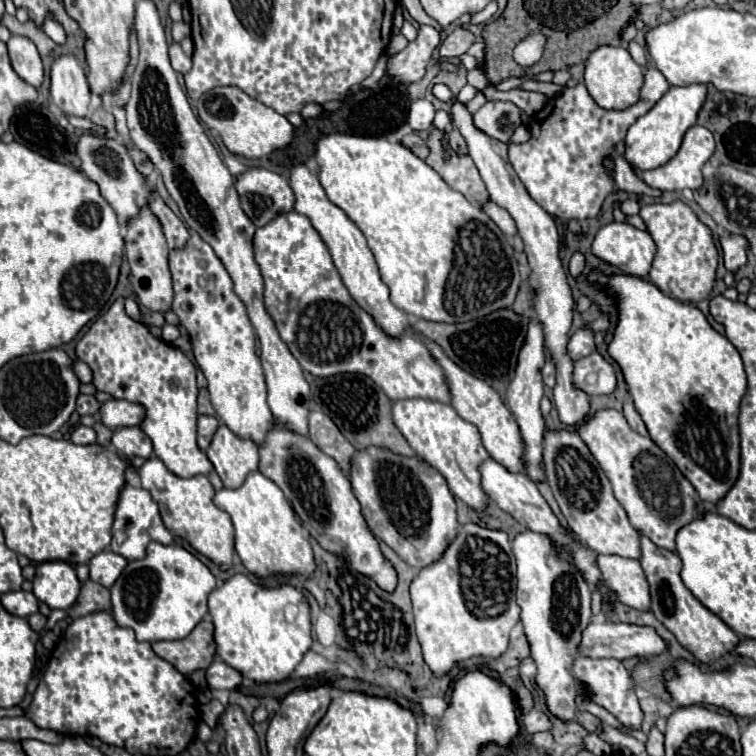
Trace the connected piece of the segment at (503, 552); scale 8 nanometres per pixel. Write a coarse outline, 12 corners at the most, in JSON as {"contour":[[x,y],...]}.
{"contour":[[462,525],[410,585],[430,671],[500,657],[518,623],[508,535]]}

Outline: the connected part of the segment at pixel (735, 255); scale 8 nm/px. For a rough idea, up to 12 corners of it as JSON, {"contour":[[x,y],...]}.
{"contour":[[740,235],[720,239],[728,271],[746,265],[746,239]]}

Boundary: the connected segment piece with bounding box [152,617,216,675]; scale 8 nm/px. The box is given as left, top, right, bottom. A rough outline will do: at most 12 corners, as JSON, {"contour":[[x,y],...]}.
{"contour":[[206,617],[188,637],[152,649],[182,675],[206,669],[216,655]]}

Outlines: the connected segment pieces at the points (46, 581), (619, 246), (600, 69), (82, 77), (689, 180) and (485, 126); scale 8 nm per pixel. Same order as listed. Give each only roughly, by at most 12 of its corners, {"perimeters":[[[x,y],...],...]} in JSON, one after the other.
{"perimeters":[[[66,561],[36,565],[34,595],[50,609],[68,609],[80,593]],[[612,221],[592,253],[622,273],[648,277],[648,231]],[[624,47],[586,61],[586,87],[602,109],[638,103],[644,69]],[[72,55],[50,73],[50,97],[64,115],[86,117],[90,87]],[[692,125],[680,151],[640,173],[660,191],[700,189],[714,137]],[[488,101],[474,113],[474,125],[508,143],[522,125],[514,103]]]}

